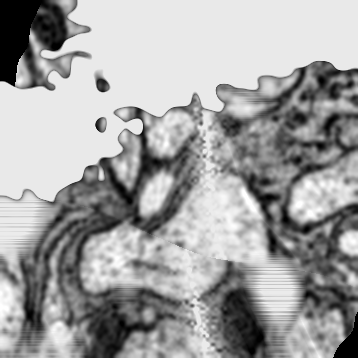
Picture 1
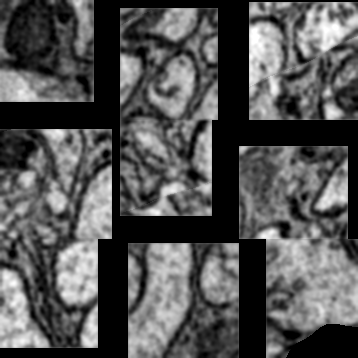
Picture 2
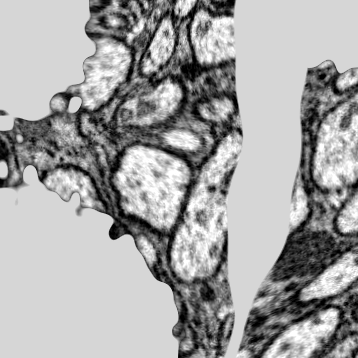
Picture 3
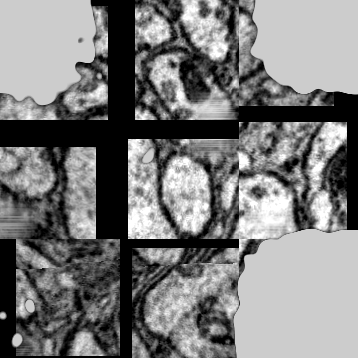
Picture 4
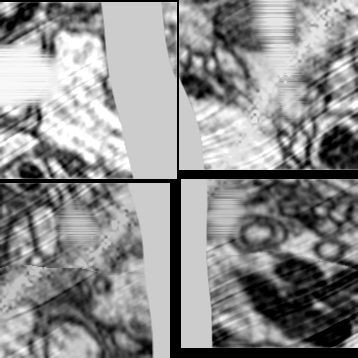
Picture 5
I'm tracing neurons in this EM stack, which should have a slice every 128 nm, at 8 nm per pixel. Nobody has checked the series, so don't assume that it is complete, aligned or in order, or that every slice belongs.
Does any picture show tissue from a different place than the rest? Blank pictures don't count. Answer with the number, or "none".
5

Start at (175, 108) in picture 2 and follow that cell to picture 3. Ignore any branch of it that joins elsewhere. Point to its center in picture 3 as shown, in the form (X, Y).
(215, 112)

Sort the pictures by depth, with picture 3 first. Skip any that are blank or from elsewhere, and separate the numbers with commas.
3, 4, 2, 1

